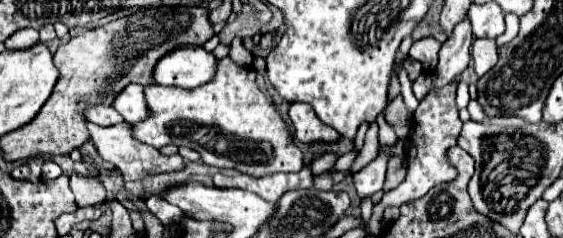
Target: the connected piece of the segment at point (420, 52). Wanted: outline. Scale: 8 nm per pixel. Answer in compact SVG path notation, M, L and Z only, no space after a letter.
M427 36L427 38L421 38L421 40L415 40L411 50L409 50L409 56L421 64L437 64L437 56L439 56L439 48L441 44L433 38L433 36Z

